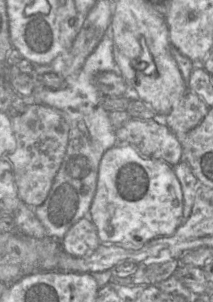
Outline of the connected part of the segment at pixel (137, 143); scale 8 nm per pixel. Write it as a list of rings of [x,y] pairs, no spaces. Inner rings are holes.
[[[132,118],[115,130],[118,144],[129,144],[143,156],[174,166],[183,160],[183,150],[177,136],[159,118]]]

